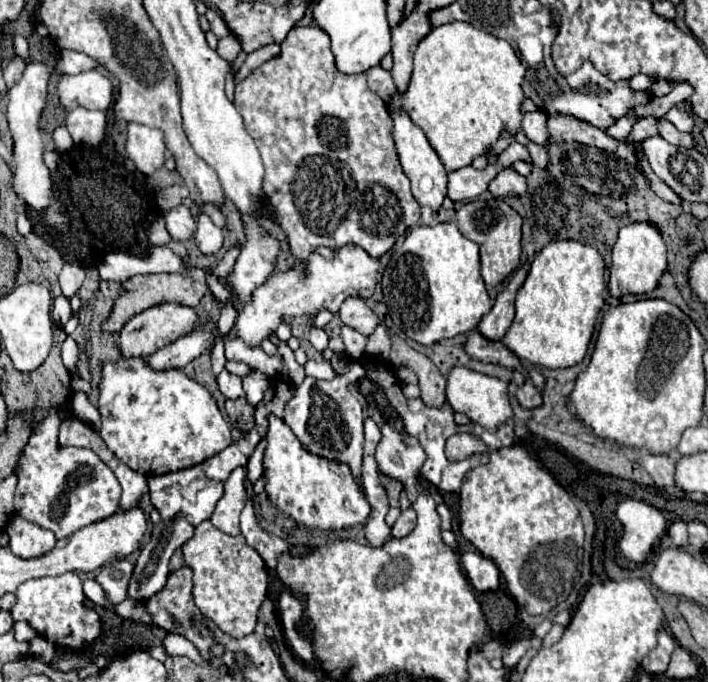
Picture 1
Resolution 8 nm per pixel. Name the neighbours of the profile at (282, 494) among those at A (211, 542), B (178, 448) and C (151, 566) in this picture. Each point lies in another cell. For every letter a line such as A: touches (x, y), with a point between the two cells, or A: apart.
A: apart
B: apart
C: touches (268, 420)

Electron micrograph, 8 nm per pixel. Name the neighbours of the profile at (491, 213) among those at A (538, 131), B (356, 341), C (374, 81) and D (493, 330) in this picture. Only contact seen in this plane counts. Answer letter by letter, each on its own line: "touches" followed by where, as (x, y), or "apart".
A: apart
B: apart
C: apart
D: touches (512, 273)

